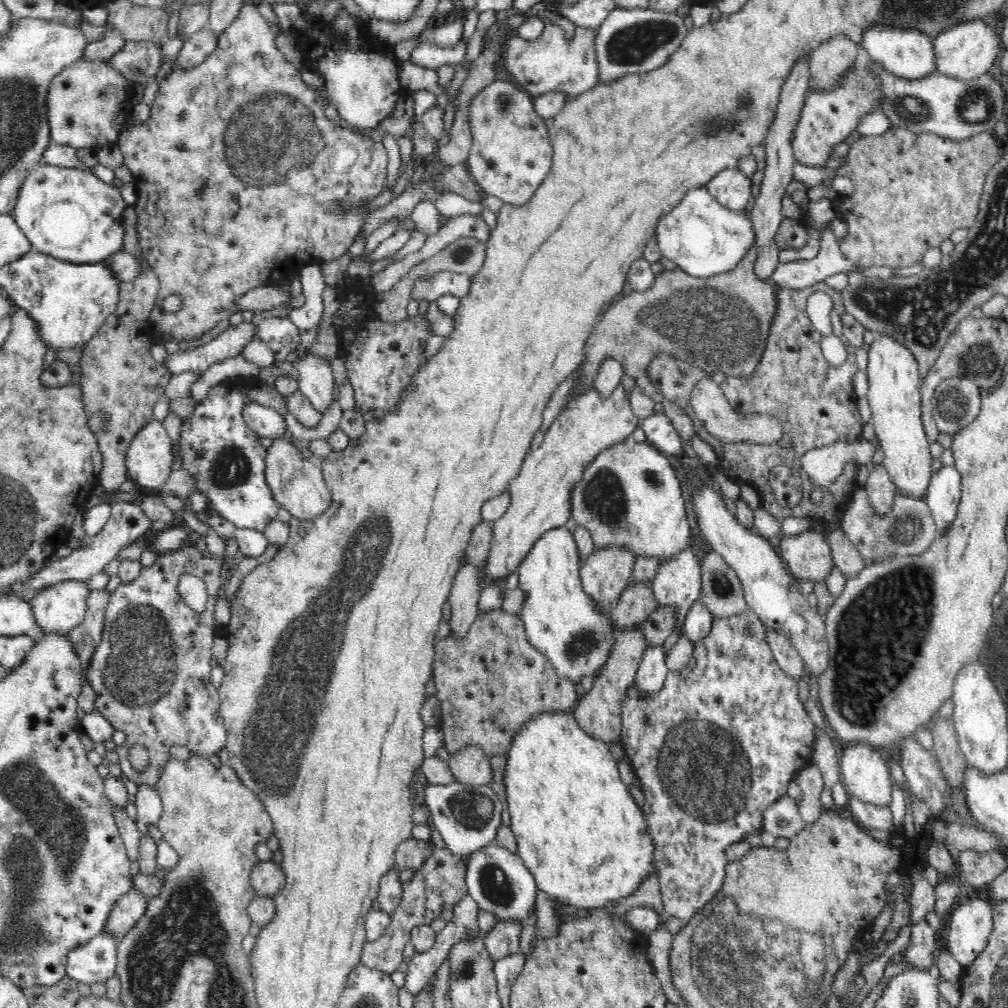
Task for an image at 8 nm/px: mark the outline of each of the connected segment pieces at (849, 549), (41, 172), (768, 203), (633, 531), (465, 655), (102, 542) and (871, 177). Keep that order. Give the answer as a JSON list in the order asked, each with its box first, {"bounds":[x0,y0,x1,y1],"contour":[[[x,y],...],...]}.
[{"bounds":[824,530,863,579],"contour":[[[835,530],[824,535],[829,546],[831,566],[838,568],[846,579],[854,578],[855,572],[862,570],[863,562],[855,548],[850,544],[842,530]]]},{"bounds":[12,162,129,265],"contour":[[[41,162],[37,164],[28,173],[28,176],[24,179],[23,185],[21,186],[20,194],[18,196],[18,202],[16,208],[14,208],[12,215],[16,219],[18,226],[24,231],[24,234],[30,239],[33,244],[33,249],[38,252],[42,252],[54,258],[62,259],[72,264],[78,265],[92,265],[101,263],[103,260],[109,259],[112,256],[118,255],[124,249],[124,242],[128,238],[128,227],[126,227],[126,215],[124,212],[128,208],[129,204],[124,199],[120,187],[116,187],[114,183],[104,182],[94,171],[90,171],[84,166],[76,168],[76,166],[55,166],[54,164],[46,164]]]},{"bounds":[752,64,807,286],"contour":[[[798,64],[794,76],[790,78],[790,84],[786,84],[786,88],[782,90],[782,96],[778,102],[774,119],[769,125],[768,132],[765,134],[763,144],[766,152],[766,166],[763,171],[763,181],[759,186],[760,194],[755,197],[752,206],[752,221],[756,227],[756,235],[758,235],[757,244],[755,245],[761,253],[755,262],[754,276],[766,286],[774,286],[772,276],[778,266],[778,254],[774,251],[774,243],[772,243],[772,235],[775,233],[779,225],[782,215],[780,214],[780,202],[784,196],[784,192],[790,179],[794,174],[794,164],[796,164],[796,155],[794,155],[794,132],[798,128],[798,120],[800,120],[805,102],[807,100],[805,94],[805,86],[807,85],[807,64]]]},{"bounds":[567,436,694,565],"contour":[[[632,436],[624,437],[623,439],[618,439],[617,441],[612,441],[612,444],[608,448],[598,449],[598,452],[582,466],[582,474],[580,478],[570,486],[568,490],[567,498],[569,498],[570,505],[570,516],[574,520],[574,524],[580,529],[583,529],[590,535],[591,546],[595,550],[608,550],[608,548],[615,548],[615,550],[623,550],[623,552],[629,552],[631,558],[634,561],[638,558],[643,558],[644,560],[653,560],[657,562],[658,565],[672,560],[674,556],[682,554],[682,552],[690,549],[690,542],[692,542],[692,535],[694,530],[692,529],[692,522],[690,522],[690,516],[688,516],[688,506],[686,506],[686,498],[682,494],[682,482],[678,480],[675,468],[672,466],[675,459],[667,454],[664,454],[662,450],[651,445],[648,440],[640,442],[640,440],[635,440]]]},{"bounds":[434,611,577,757],"contour":[[[503,611],[488,618],[476,618],[466,638],[454,642],[447,637],[440,640],[434,650],[434,683],[443,710],[444,747],[450,753],[473,744],[484,745],[491,757],[509,753],[516,736],[534,720],[534,716],[568,712],[577,701],[577,682],[570,675],[560,675],[550,657],[530,641],[524,620],[519,615]]]},{"bounds":[7,500,152,604],"contour":[[[134,500],[113,501],[111,504],[111,516],[106,527],[100,534],[87,540],[83,548],[73,550],[69,556],[43,566],[38,572],[28,575],[28,578],[14,580],[8,586],[7,594],[26,604],[30,604],[33,598],[40,592],[48,588],[53,588],[65,583],[86,583],[94,574],[98,574],[108,562],[115,558],[116,554],[134,543],[140,543],[148,530],[151,529],[152,522],[141,509],[140,503]]]},{"bounds":[834,127,1005,268],"contour":[[[888,127],[881,135],[862,137],[861,139],[849,144],[846,156],[842,157],[840,164],[834,168],[834,174],[838,178],[847,178],[851,182],[851,191],[837,195],[834,198],[834,209],[837,216],[846,224],[846,234],[842,238],[838,238],[838,249],[842,253],[842,258],[850,260],[854,264],[870,267],[887,266],[891,268],[906,268],[923,259],[928,248],[940,247],[946,238],[950,238],[956,230],[963,226],[971,227],[974,224],[977,213],[978,203],[982,196],[983,184],[985,181],[986,171],[993,164],[998,162],[1001,146],[1005,142],[998,140],[995,132],[984,131],[966,137],[961,141],[950,140],[949,138],[938,136],[932,133],[914,133],[908,129],[895,129]]]}]

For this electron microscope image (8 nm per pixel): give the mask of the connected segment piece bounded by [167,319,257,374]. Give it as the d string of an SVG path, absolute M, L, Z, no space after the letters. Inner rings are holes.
M257 320L232 324L210 342L169 356L167 368L171 374L190 371L204 373L210 366L227 358L243 354L244 348L257 336Z

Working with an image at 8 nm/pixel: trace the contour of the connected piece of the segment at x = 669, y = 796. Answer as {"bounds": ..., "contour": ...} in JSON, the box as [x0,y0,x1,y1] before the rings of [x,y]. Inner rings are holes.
{"bounds":[620,608,816,929],"contour":[[[748,608],[737,615],[715,619],[710,634],[695,642],[692,660],[682,670],[669,672],[662,690],[652,700],[635,700],[635,692],[633,692],[633,688],[629,688],[626,700],[624,700],[624,708],[622,708],[620,741],[625,750],[624,754],[635,770],[642,794],[644,794],[642,810],[644,810],[649,832],[656,845],[658,863],[662,865],[659,891],[664,912],[669,916],[669,922],[674,929],[683,929],[690,920],[694,919],[694,916],[697,916],[699,911],[702,911],[702,908],[706,907],[706,904],[710,904],[714,900],[714,896],[717,896],[718,892],[721,892],[724,882],[726,882],[726,866],[730,864],[726,850],[736,842],[754,840],[754,836],[762,836],[763,814],[768,805],[787,796],[788,784],[796,779],[798,772],[812,763],[816,728],[798,694],[800,694],[798,681],[792,680],[787,674],[784,674],[777,665],[768,640],[768,630],[759,623],[756,615]]]}

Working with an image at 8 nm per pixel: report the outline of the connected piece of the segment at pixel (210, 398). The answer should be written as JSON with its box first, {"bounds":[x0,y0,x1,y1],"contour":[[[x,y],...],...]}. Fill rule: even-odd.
{"bounds":[181,383,279,532],"contour":[[[220,383],[210,389],[210,392],[200,400],[192,417],[183,420],[181,424],[181,460],[184,466],[189,466],[193,474],[199,479],[198,489],[208,497],[209,503],[218,516],[228,520],[237,528],[252,529],[263,532],[270,522],[279,517],[279,509],[272,498],[270,489],[264,481],[264,454],[266,448],[262,446],[256,432],[253,431],[242,418],[240,409],[247,398],[236,392],[235,387]]]}

